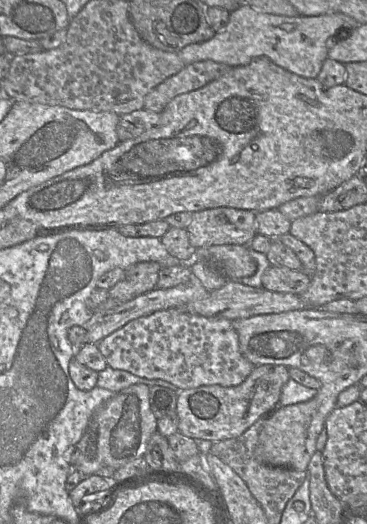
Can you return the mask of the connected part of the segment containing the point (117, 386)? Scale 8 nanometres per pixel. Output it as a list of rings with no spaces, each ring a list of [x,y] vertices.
[[[109,366],[98,372],[97,386],[108,389],[114,393],[118,393],[134,384],[145,384],[149,387],[158,385],[171,390],[174,389],[174,392],[176,392],[177,395],[184,390],[162,379],[146,379],[133,375],[125,370],[112,369]]]

